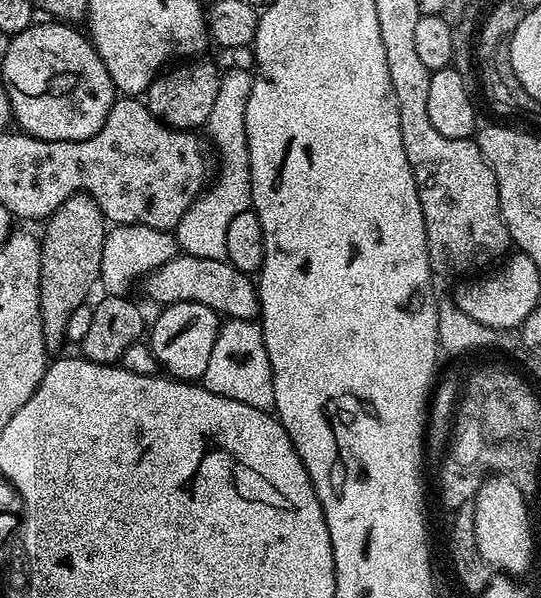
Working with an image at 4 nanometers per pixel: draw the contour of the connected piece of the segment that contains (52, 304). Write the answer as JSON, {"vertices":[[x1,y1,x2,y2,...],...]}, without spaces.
{"vertices":[[78,192,57,210,48,216,42,225,41,243,41,278,39,279,39,297,41,298,41,322,43,323,43,341,48,353,55,354,67,335,65,326,69,323,69,314,77,310,77,306,88,303,87,295,91,287,96,287,101,274,101,258,105,238,109,231,101,206,88,192]]}

